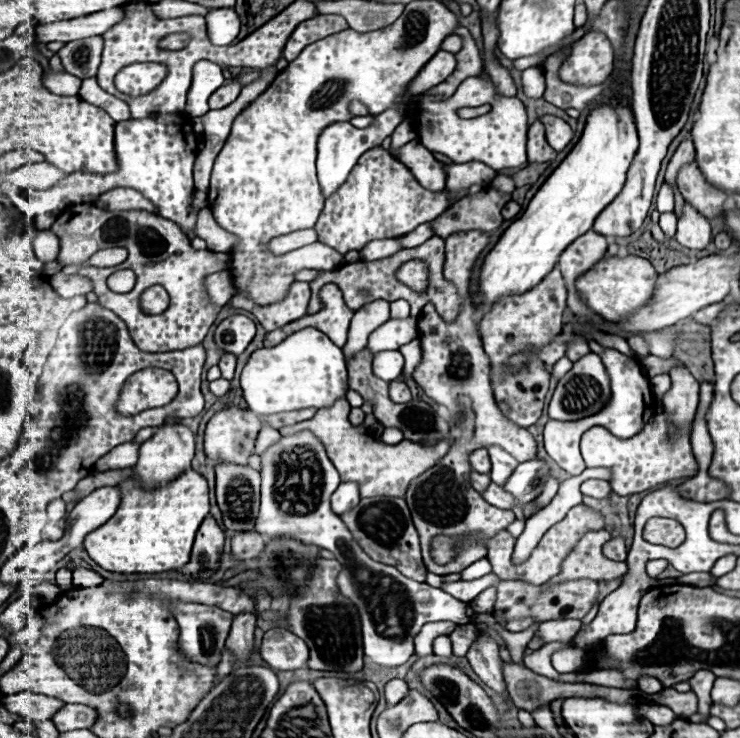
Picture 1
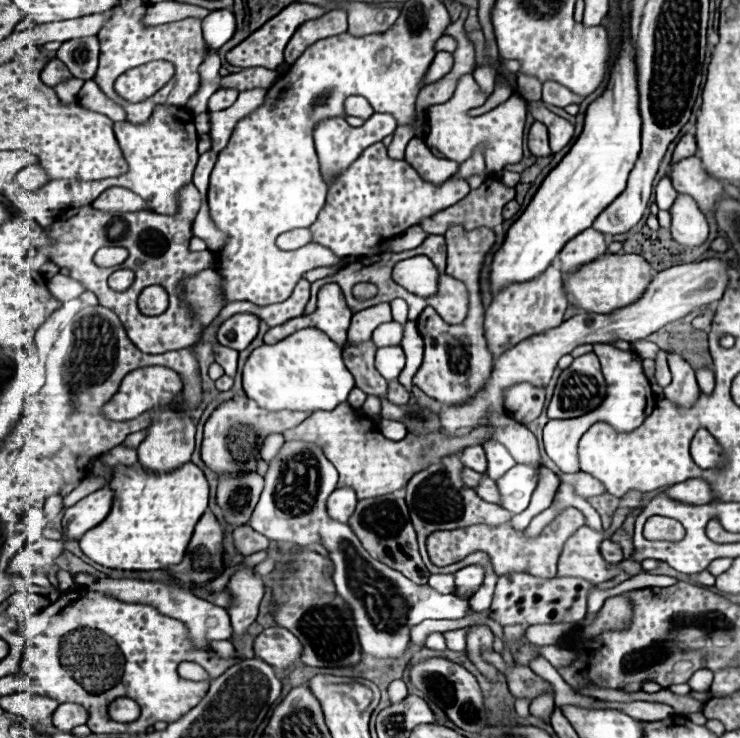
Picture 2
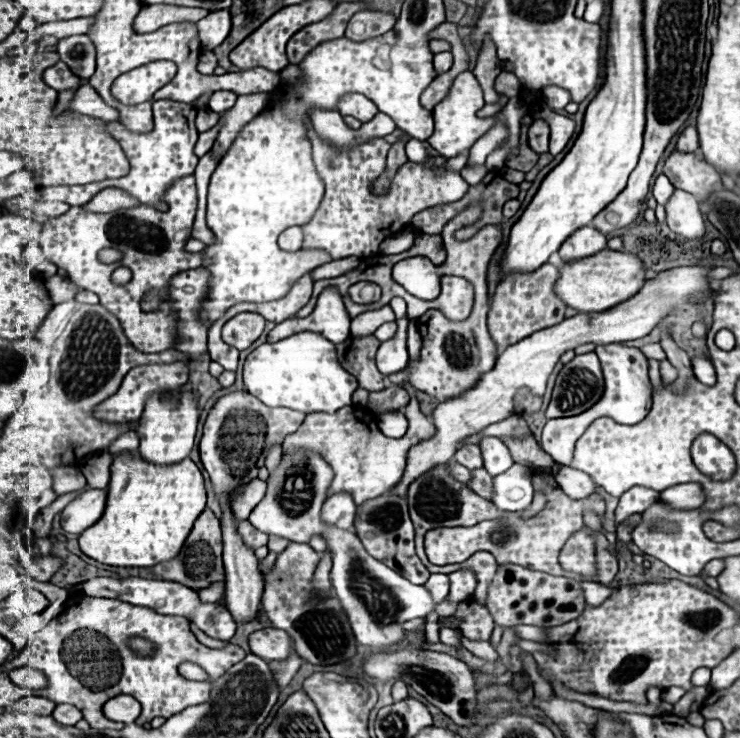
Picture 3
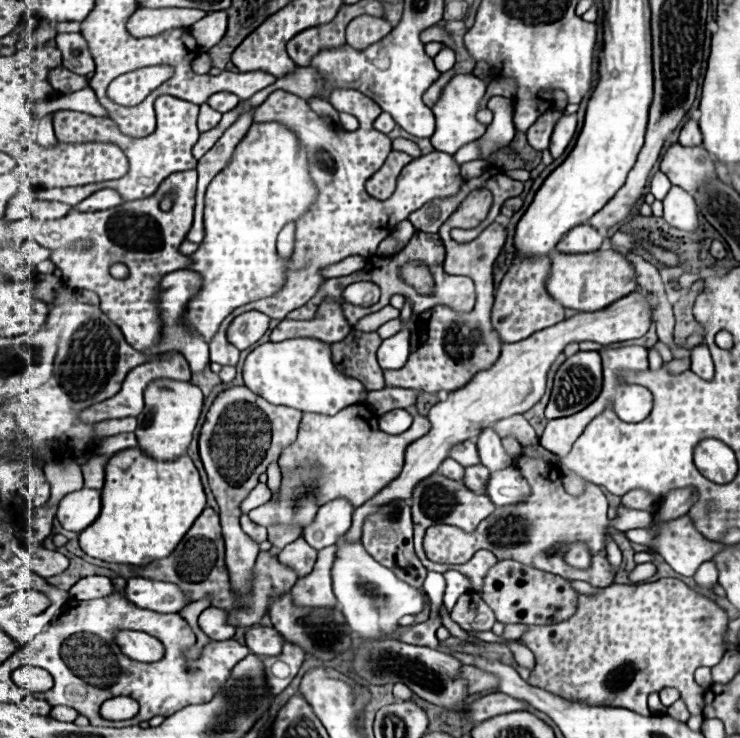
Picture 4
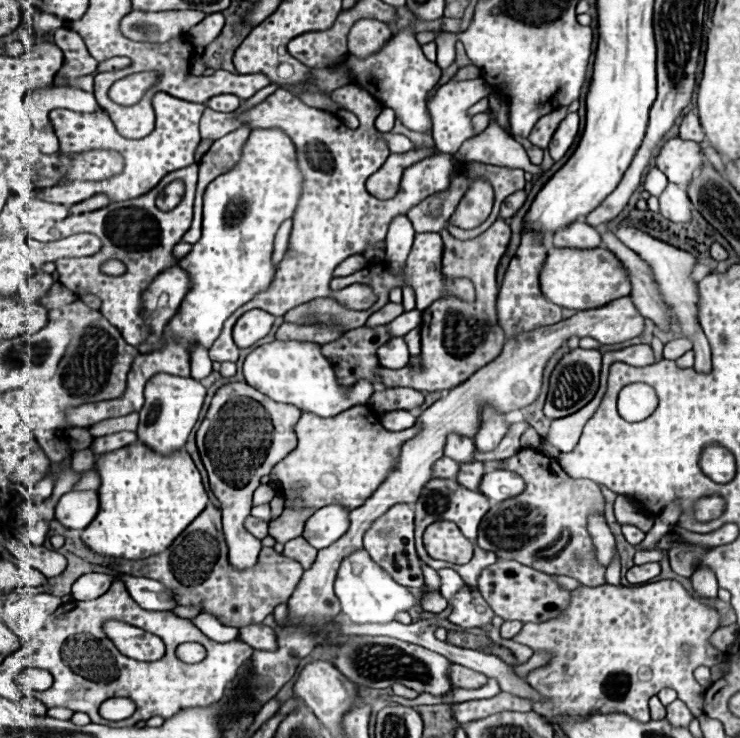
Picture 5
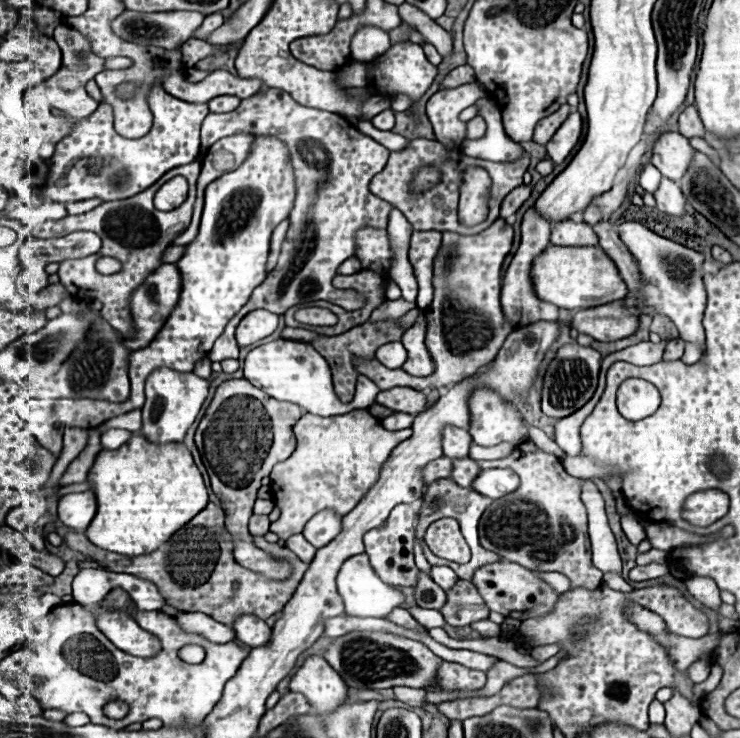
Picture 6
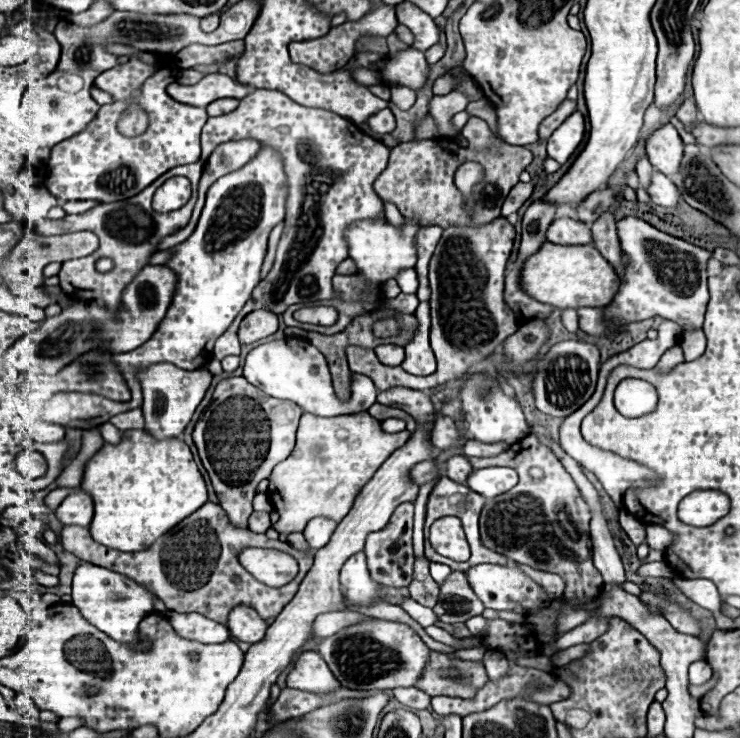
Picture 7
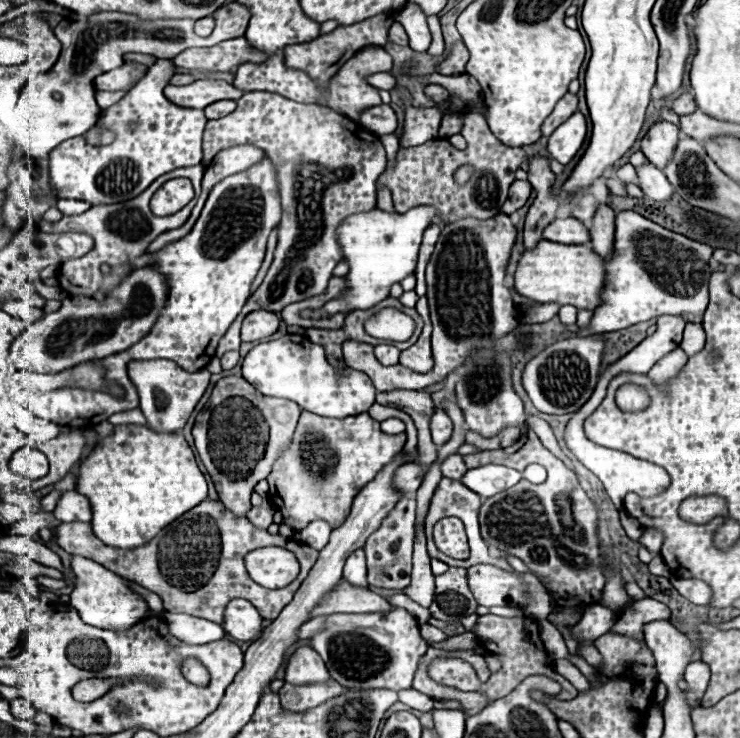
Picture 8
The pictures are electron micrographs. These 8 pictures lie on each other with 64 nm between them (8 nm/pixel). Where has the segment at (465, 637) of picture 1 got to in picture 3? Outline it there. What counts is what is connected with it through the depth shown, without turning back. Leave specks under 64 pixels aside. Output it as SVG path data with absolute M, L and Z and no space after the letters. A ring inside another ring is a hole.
M440 628L440 640L442 640L442 644L456 646L456 648L462 644L460 634L456 630L452 630L452 628Z

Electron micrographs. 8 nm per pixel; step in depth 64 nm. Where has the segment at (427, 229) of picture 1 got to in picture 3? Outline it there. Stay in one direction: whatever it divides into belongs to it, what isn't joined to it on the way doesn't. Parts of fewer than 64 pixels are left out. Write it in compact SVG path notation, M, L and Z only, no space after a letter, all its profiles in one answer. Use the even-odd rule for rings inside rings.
M412 228L412 230L406 232L406 234L398 234L398 236L394 236L394 238L388 238L386 242L382 242L380 252L382 252L382 254L400 254L400 252L408 250L408 248L414 244L414 240L416 240L418 234L420 234L420 232Z

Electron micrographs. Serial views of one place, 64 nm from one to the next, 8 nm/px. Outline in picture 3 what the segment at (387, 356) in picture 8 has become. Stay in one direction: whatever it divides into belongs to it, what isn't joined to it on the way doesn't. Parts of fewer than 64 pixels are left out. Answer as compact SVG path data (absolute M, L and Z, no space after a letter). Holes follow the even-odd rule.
M406 315L397 320L398 334L390 342L382 342L376 352L376 366L384 376L396 374L408 366L408 352L406 352L406 337L409 318Z

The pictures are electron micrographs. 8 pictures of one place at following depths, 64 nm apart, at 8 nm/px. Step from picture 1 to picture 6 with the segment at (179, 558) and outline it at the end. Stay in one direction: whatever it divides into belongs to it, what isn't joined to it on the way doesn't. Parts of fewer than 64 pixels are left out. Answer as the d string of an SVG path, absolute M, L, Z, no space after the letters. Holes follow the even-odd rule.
M134 434L124 446L118 450L100 450L94 466L90 468L88 480L92 482L92 490L98 500L98 512L84 536L98 548L116 552L122 556L142 556L150 554L166 538L170 538L176 530L180 530L194 514L202 512L208 504L208 492L202 480L198 466L192 460L190 450L184 444L152 444L144 436Z

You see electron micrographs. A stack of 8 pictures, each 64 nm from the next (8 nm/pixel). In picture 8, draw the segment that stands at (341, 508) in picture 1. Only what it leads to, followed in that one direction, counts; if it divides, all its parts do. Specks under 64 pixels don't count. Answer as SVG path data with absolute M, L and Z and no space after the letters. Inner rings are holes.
M316 520L316 522L310 522L310 526L306 526L300 532L300 536L302 536L302 542L306 546L312 546L314 550L322 550L328 544L330 532L332 532L332 526L328 522Z

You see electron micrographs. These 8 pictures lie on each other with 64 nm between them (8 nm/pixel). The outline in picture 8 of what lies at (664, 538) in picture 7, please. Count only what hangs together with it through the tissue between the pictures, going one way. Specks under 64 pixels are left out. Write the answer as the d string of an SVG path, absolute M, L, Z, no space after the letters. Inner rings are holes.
M646 530L638 542L640 542L644 548L648 548L650 552L660 552L662 540L664 540L664 536L662 536L660 530Z

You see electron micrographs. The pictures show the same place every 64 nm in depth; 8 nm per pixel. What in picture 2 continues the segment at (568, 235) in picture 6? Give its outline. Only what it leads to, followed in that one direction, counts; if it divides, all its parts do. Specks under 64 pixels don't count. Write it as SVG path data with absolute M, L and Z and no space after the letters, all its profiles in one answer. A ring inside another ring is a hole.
M594 228L584 230L582 234L578 234L576 238L572 238L562 252L558 254L562 260L562 272L570 274L574 270L578 270L584 264L590 264L592 260L600 258L602 254L606 254L606 240L604 234L596 232Z

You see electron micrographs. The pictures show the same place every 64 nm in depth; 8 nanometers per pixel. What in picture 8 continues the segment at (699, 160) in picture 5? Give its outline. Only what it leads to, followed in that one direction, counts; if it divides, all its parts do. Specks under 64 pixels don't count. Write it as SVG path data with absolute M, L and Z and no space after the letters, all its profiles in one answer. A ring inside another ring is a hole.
M662 120L652 124L648 134L642 138L642 152L646 158L660 170L668 166L668 162L674 158L676 142L678 142L678 126Z

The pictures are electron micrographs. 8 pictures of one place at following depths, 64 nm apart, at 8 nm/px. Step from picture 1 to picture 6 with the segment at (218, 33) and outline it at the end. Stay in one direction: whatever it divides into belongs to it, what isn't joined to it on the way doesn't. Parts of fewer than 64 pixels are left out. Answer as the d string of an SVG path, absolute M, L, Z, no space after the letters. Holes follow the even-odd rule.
M218 12L218 14L208 14L206 18L204 18L204 22L202 22L202 26L194 32L194 38L198 38L198 40L206 40L216 28L220 28L224 24L224 18L222 18L222 14Z

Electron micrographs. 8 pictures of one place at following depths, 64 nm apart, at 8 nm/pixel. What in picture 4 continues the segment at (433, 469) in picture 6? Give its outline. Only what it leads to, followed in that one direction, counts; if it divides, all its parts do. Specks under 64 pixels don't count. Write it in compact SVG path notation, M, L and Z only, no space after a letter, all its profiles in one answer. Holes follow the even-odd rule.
M446 458L446 462L442 462L438 470L440 470L440 474L444 474L446 478L452 478L452 480L464 478L464 468L458 466L458 462L454 462L452 458Z

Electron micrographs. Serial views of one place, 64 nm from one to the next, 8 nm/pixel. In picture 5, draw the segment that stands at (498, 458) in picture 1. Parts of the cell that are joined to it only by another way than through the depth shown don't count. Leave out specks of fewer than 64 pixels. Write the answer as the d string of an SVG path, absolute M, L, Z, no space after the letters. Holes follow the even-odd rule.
M488 408L486 412L482 412L482 426L474 436L476 448L480 452L492 452L500 444L506 432L508 432L508 422L504 420L504 416Z

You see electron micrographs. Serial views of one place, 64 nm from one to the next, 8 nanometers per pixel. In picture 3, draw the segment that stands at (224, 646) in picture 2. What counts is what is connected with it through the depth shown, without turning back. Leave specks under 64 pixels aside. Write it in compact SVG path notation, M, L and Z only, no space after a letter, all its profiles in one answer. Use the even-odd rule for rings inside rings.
M190 621L190 629L196 636L197 640L209 648L219 649L224 647L226 644L226 642L224 641L220 641L214 638L210 638L209 636L206 636L206 634L204 634L198 628L196 628L192 621Z

